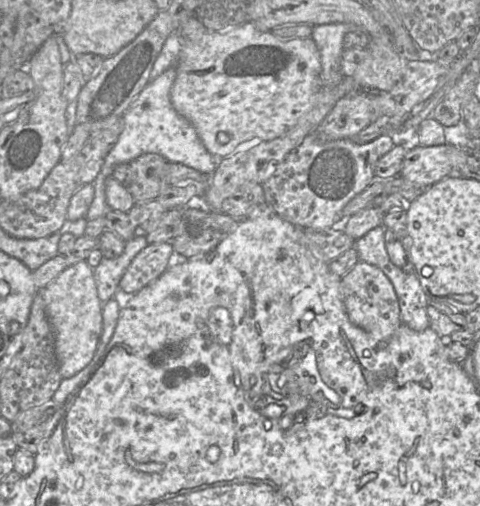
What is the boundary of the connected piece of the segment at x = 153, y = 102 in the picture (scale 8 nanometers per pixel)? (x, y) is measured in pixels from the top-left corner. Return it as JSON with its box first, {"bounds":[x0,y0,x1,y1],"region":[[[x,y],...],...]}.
{"bounds":[85,66,225,221],"region":[[[171,66],[156,79],[151,80],[123,114],[123,131],[107,154],[103,166],[93,182],[95,195],[85,216],[88,221],[105,216],[111,211],[106,202],[105,182],[112,176],[114,167],[118,164],[129,162],[146,153],[158,153],[168,162],[180,163],[211,176],[222,159],[225,158],[208,152],[195,127],[172,106],[170,91],[175,77],[176,67]]]}

